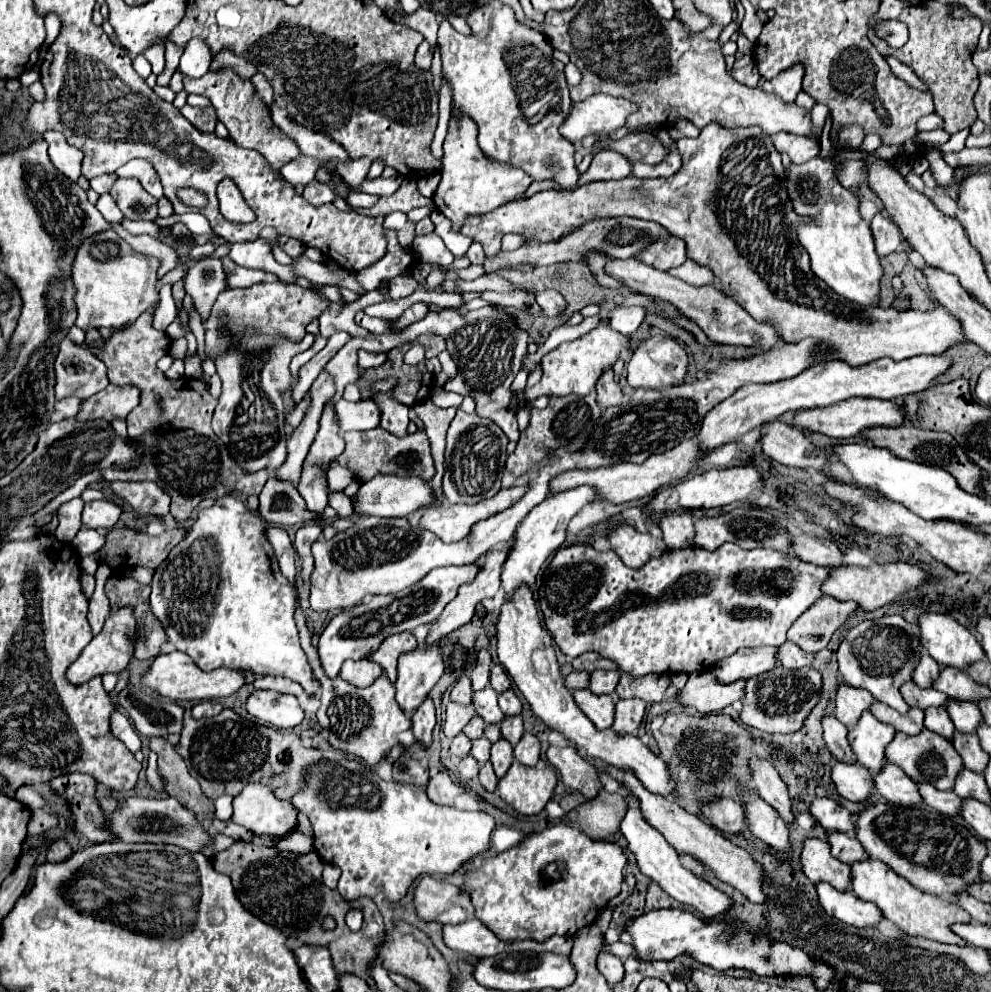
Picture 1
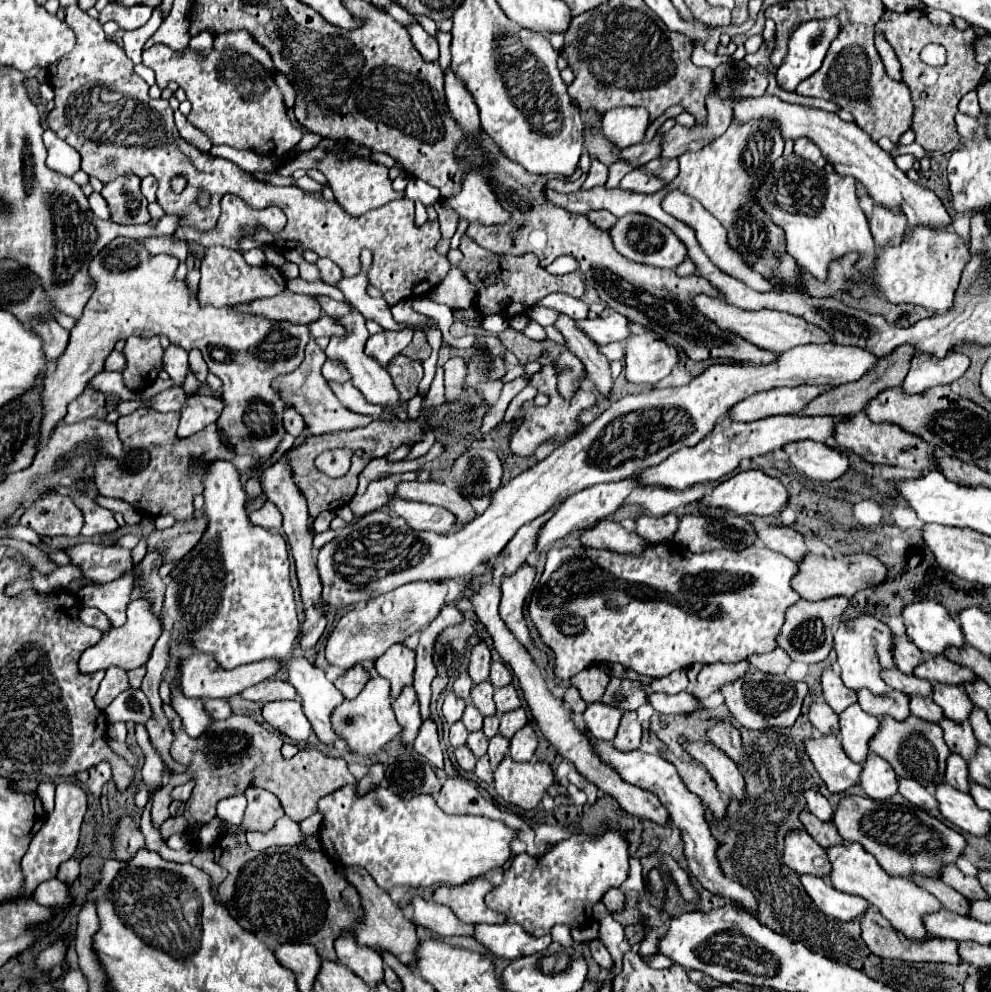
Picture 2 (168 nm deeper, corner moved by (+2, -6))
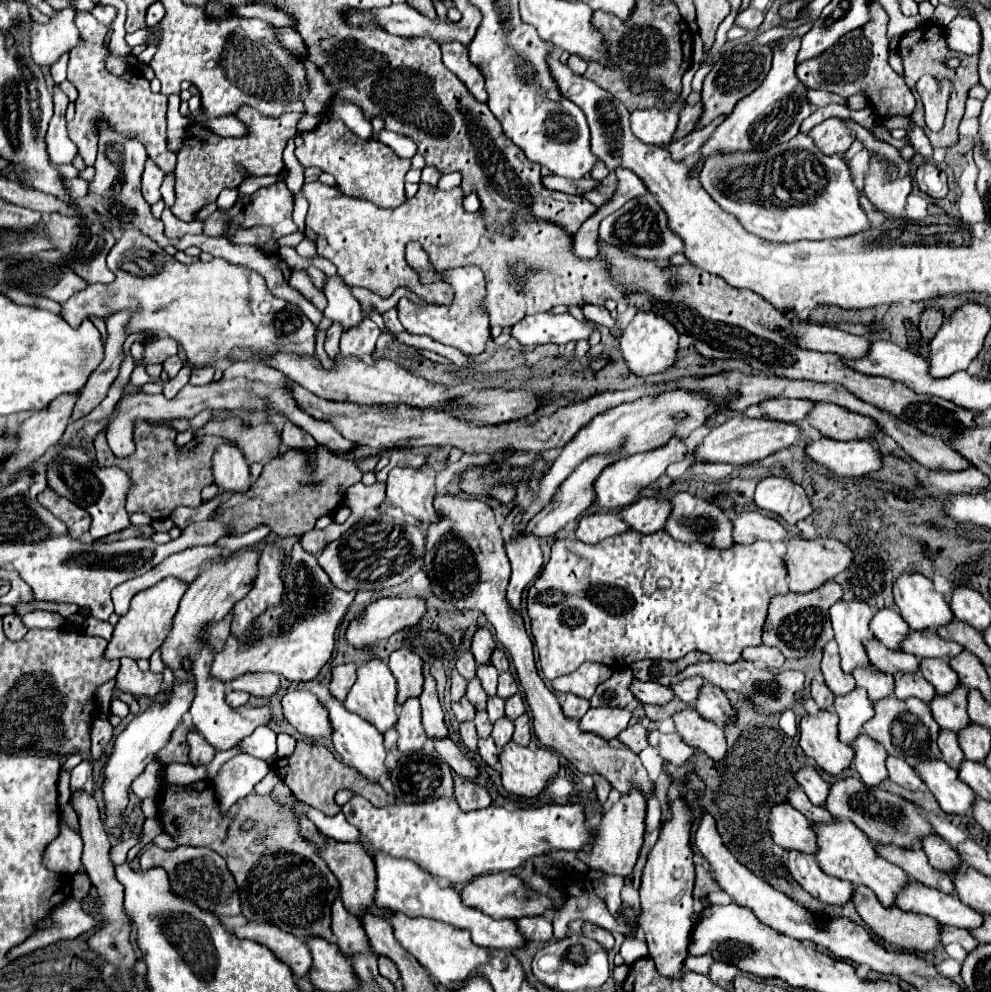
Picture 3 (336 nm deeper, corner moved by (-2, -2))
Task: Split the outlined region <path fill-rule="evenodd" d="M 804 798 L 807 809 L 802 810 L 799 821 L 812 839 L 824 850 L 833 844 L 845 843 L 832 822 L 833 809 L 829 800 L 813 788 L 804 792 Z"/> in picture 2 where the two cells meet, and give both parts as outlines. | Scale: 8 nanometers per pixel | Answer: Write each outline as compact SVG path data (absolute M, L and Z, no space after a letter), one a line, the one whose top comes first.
M810 788L804 792L807 811L821 821L832 822L833 809L830 802L818 790Z
M803 809L799 816L799 821L803 824L803 828L809 835L812 836L812 839L821 845L824 850L827 847L831 847L833 844L845 843L844 838L841 837L834 822L821 821L812 815L807 809Z

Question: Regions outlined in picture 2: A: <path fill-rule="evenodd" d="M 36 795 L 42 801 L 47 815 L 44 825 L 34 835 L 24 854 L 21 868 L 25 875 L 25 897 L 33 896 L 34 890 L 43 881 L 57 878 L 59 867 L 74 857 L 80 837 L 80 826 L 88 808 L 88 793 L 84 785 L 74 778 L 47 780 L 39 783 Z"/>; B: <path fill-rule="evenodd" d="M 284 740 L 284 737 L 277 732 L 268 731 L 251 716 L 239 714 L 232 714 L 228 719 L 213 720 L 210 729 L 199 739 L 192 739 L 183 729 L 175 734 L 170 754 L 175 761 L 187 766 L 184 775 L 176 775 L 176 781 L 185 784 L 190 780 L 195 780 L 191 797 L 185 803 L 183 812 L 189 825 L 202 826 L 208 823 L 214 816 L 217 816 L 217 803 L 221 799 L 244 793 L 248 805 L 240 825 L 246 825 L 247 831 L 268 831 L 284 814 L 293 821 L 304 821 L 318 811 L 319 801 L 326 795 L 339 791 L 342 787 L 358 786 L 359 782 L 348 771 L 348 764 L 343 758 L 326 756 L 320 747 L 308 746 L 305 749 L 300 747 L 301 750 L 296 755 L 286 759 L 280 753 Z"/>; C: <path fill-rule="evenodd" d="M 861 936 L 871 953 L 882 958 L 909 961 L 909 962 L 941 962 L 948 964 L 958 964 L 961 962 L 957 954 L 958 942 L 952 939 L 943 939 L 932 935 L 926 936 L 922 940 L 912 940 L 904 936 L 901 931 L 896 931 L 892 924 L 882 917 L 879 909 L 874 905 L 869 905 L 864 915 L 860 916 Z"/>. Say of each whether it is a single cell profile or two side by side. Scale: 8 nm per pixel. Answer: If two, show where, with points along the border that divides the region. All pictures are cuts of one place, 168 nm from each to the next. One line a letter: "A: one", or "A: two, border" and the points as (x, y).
A: two, border (56, 781), (54, 805), (48, 815)
B: two, border (245, 793), (252, 785), (266, 788), (277, 799), (285, 813)
C: one

